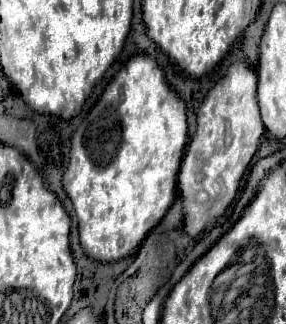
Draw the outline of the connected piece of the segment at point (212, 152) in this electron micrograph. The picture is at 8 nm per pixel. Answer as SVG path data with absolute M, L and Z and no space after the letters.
M235 62L225 76L205 94L197 110L197 132L187 146L181 170L179 190L185 198L185 232L197 236L207 224L219 218L237 194L237 184L253 160L257 146L265 134L265 126L257 108L255 70Z

